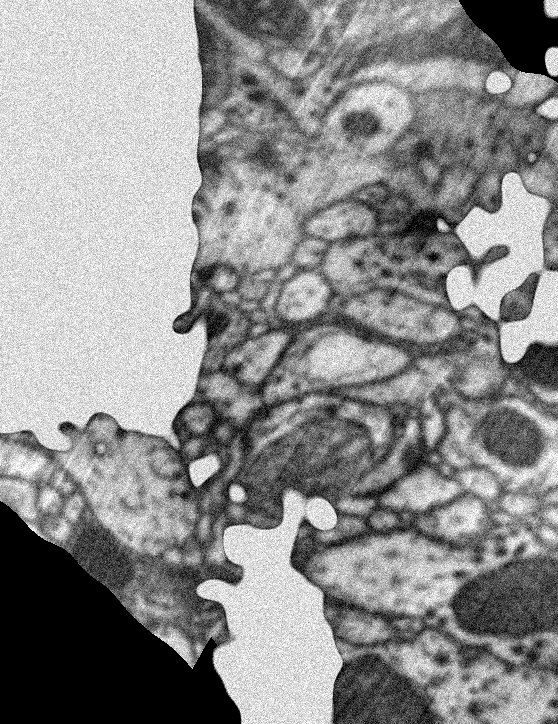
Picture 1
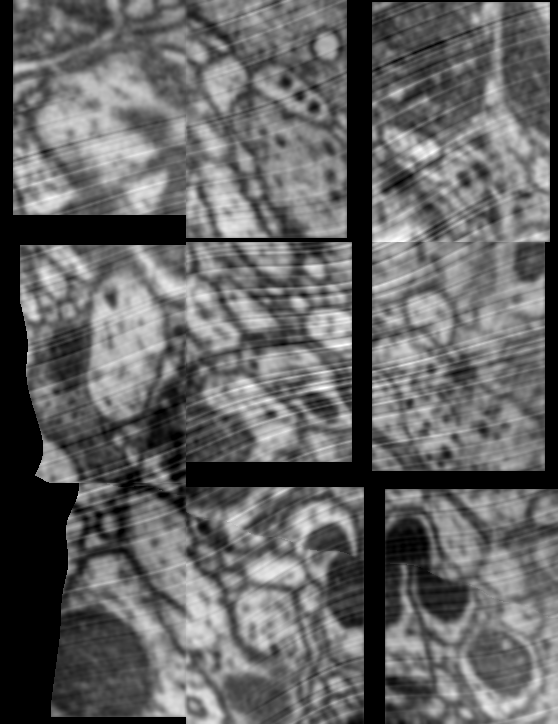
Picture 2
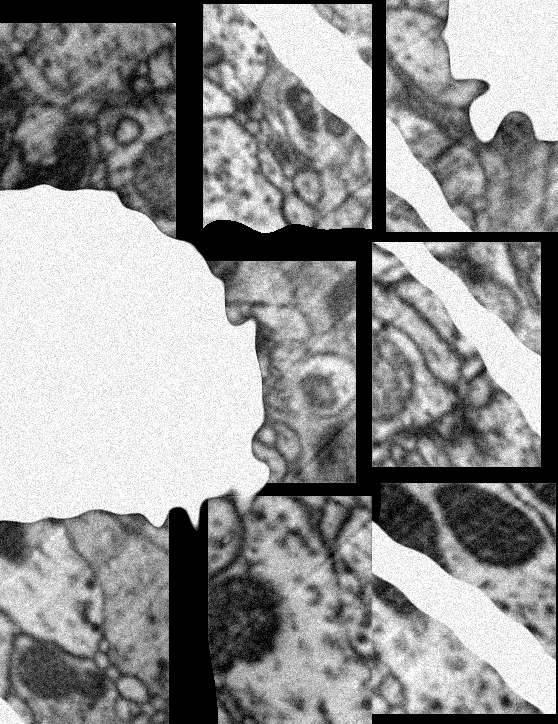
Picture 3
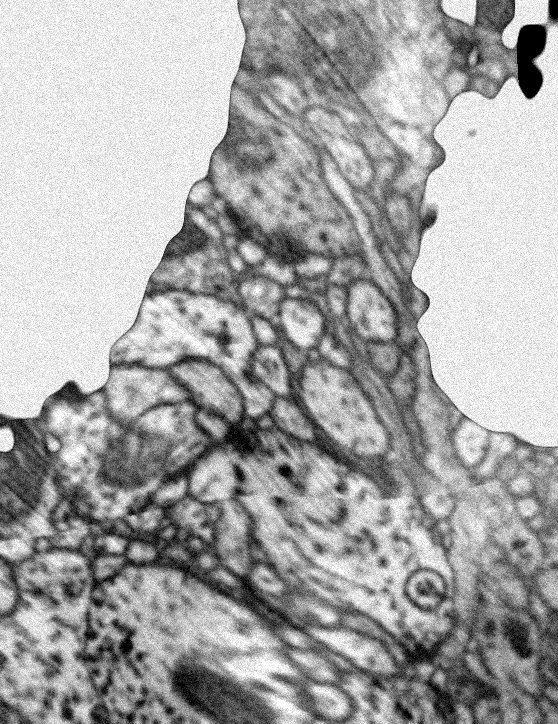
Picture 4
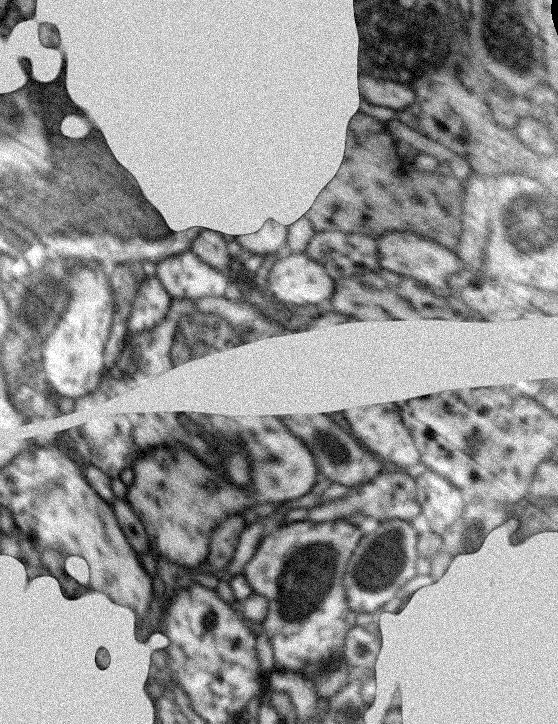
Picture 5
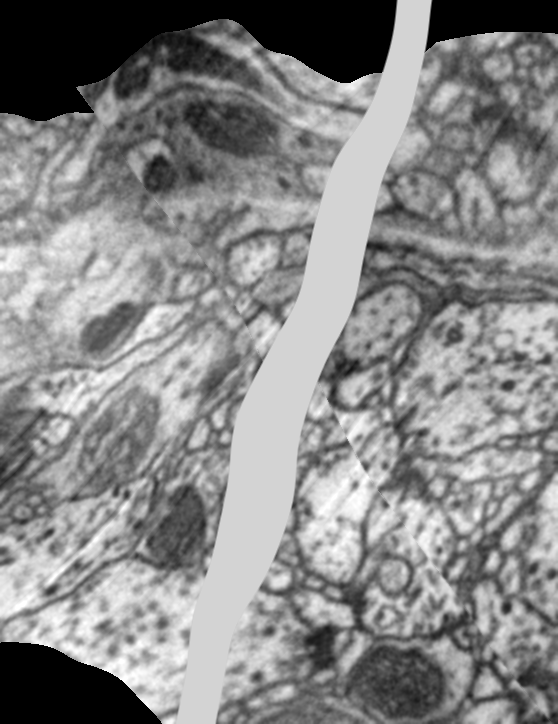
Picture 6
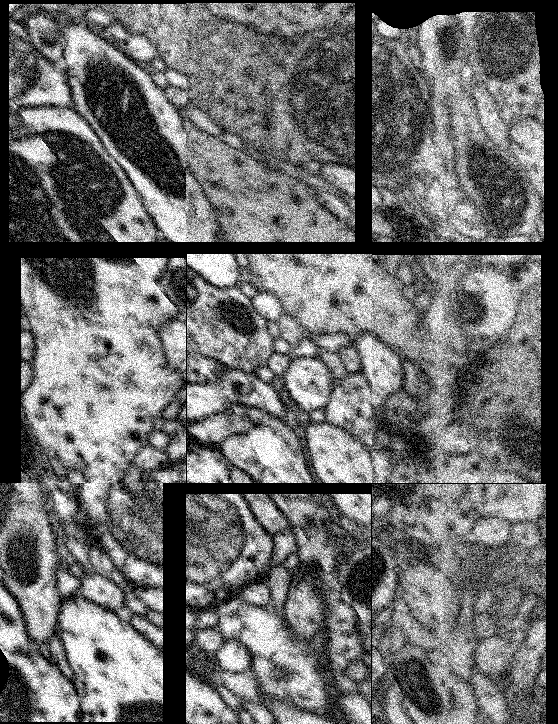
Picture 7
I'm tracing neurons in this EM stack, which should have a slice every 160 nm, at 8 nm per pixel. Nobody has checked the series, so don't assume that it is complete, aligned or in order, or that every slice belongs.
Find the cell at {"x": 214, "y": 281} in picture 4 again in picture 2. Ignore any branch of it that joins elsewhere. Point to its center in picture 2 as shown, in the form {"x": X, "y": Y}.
{"x": 216, "y": 257}

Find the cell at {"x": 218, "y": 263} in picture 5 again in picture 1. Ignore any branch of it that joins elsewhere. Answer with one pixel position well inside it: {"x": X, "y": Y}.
{"x": 253, "y": 360}

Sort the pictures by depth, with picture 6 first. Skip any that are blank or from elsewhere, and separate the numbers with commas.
6, 4, 3, 7, 1, 2, 5

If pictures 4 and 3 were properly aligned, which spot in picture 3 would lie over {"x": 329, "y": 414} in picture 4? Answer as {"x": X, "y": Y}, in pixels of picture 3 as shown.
{"x": 422, "y": 58}

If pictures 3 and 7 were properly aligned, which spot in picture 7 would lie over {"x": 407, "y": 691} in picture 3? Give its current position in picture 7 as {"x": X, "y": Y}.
{"x": 40, "y": 344}

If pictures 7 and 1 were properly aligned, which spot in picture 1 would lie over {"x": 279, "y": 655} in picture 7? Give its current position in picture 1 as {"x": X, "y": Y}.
{"x": 508, "y": 449}

